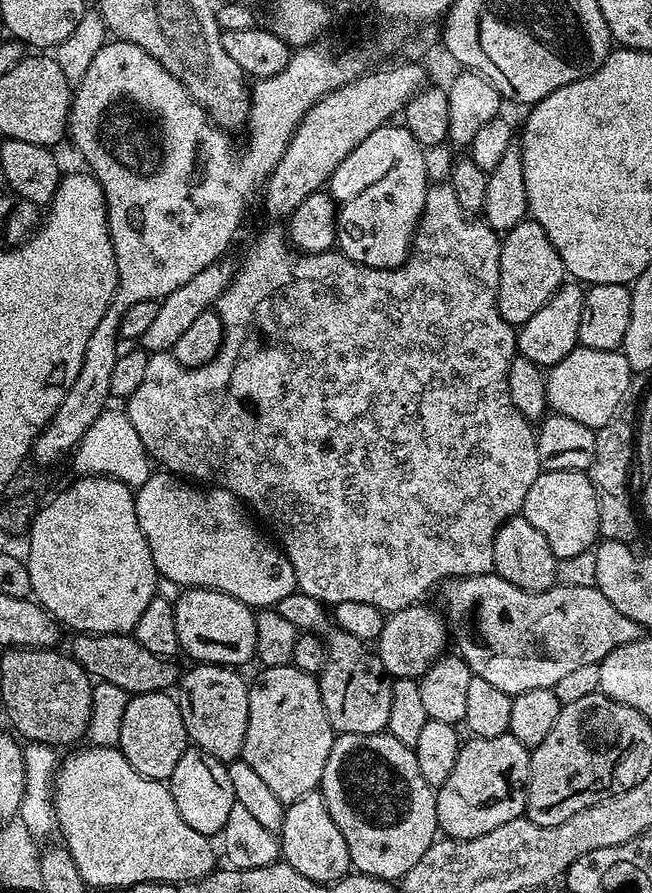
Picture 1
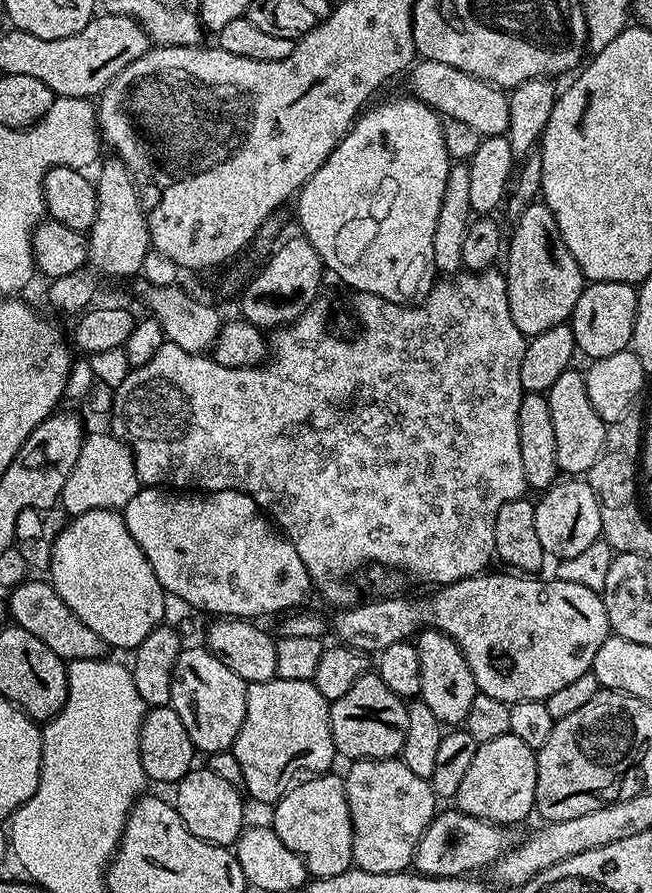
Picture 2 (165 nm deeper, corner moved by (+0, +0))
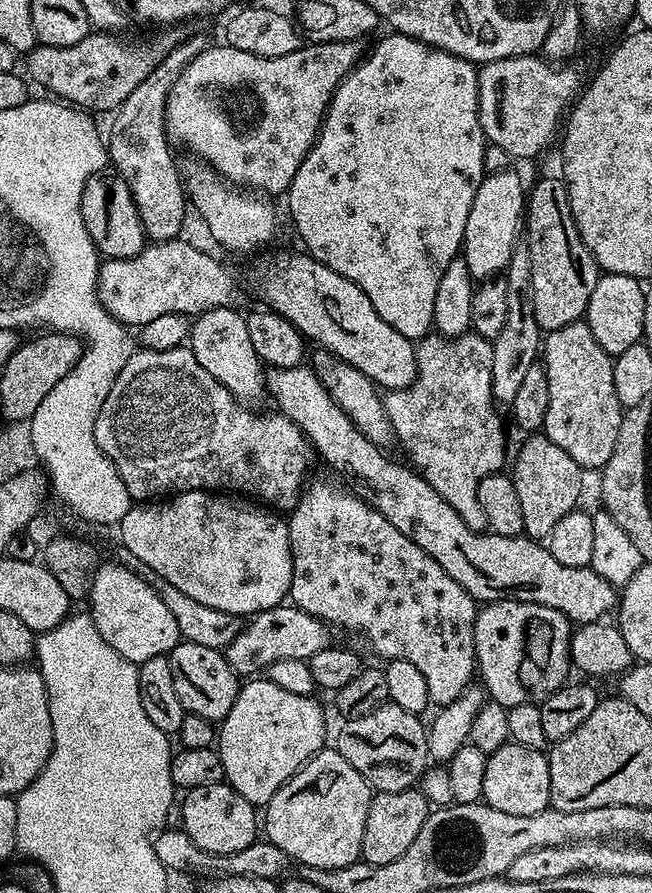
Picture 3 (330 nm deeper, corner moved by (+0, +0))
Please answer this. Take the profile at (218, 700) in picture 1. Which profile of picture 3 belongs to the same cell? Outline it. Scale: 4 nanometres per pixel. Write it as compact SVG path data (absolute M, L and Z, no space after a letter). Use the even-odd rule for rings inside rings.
M181 639L170 653L170 659L174 674L174 690L185 713L213 722L224 720L226 714L230 714L230 706L234 706L242 687L241 677L237 676L230 666L227 655L221 649L198 646L198 642Z

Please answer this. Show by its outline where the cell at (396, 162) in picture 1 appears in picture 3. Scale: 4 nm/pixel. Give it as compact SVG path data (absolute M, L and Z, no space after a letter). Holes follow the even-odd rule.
M388 34L372 48L372 53L365 55L360 63L349 72L348 77L336 87L332 100L328 103L328 113L320 124L320 133L316 136L314 146L306 154L294 182L288 187L288 212L292 215L292 224L300 235L303 247L309 256L318 262L330 266L342 278L350 278L374 302L374 310L382 314L398 334L413 342L419 342L433 331L434 294L438 291L438 281L450 266L450 262L461 255L466 230L466 218L470 218L470 206L478 186L484 181L484 149L486 137L482 130L480 111L478 110L478 71L477 65L469 60L458 58L449 52L431 48L428 44L418 42L409 36Z

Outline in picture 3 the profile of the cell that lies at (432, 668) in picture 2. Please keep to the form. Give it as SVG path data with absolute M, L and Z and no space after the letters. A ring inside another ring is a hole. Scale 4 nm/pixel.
M314 480L301 491L300 501L295 508L291 509L286 520L290 538L290 554L292 555L291 603L333 629L345 628L348 632L361 632L366 639L376 640L376 652L378 655L384 656L383 658L410 662L422 673L422 678L426 678L428 698L433 705L443 706L454 702L473 683L474 673L477 671L474 626L472 625L476 621L477 601L473 600L471 594L466 590L462 590L462 586L458 586L458 582L454 582L454 578L450 578L450 574L446 574L446 570L442 570L442 566L438 566L438 562L434 562L434 558L430 558L430 554L426 554L426 550L422 550L413 540L406 538L406 534L402 534L402 530L394 530L394 526L390 526L390 522L386 522L386 518L382 518L380 511L373 508L367 499L361 498L355 491L352 491L353 493L343 492L338 485L331 484L328 480Z

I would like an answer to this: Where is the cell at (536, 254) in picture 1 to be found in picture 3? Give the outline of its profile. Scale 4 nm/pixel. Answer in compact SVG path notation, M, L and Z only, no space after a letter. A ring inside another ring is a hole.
M548 176L533 188L531 185L526 196L526 243L534 278L534 318L538 318L541 333L547 334L562 326L570 326L570 322L581 319L587 313L590 294L594 294L594 286L600 281L602 269L578 234L578 226L570 210L568 187L563 179L556 177L555 180Z

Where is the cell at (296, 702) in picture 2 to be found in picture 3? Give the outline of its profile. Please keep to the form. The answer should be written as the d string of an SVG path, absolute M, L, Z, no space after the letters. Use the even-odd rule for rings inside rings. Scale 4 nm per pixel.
M267 678L249 679L236 696L234 706L230 706L230 714L218 724L224 779L254 806L267 806L280 787L325 744L324 712L316 698L290 694L290 690L282 690L282 686Z

